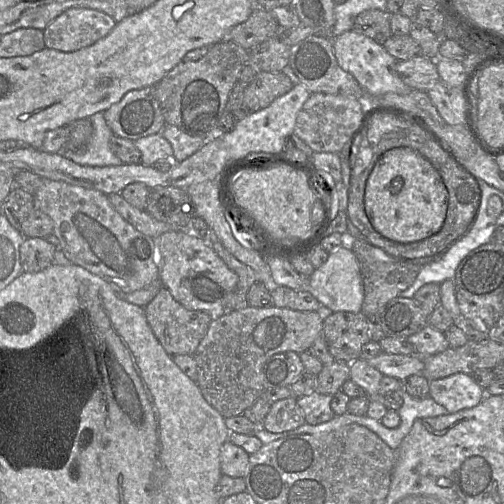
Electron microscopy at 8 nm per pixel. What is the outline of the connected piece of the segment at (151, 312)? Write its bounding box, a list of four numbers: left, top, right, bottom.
[145,287,214,356]

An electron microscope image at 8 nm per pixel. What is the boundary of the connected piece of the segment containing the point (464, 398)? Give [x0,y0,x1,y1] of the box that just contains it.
[429,373,486,414]

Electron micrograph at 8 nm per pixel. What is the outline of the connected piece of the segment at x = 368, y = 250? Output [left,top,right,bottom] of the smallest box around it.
[347,239,421,316]

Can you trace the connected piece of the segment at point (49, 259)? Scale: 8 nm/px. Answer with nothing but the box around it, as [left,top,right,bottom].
[20,238,56,273]

